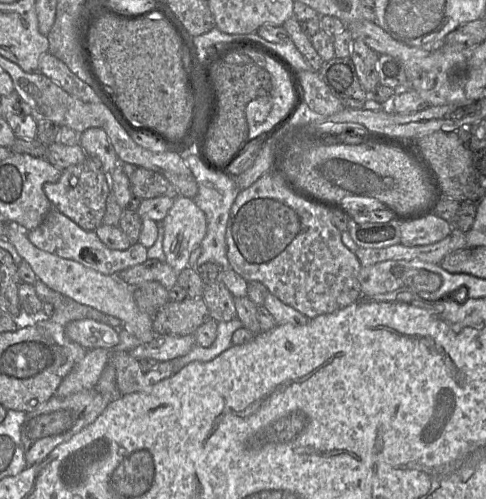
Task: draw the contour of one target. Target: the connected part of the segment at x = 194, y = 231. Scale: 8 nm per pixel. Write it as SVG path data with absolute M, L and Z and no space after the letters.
M177 196L163 220L166 263L180 272L188 267L191 252L200 247L207 232L204 212L190 198Z

